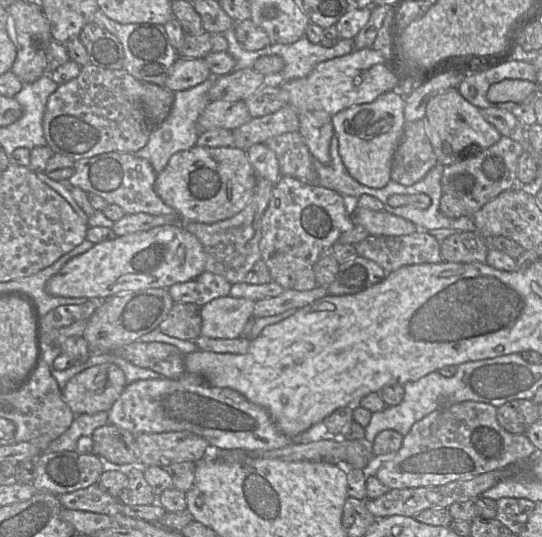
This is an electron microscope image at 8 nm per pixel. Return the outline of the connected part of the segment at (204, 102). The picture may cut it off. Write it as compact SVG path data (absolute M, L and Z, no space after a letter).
M211 76L195 87L174 92L175 99L169 116L159 126L153 128L148 143L133 153L136 157L147 160L156 174L166 167L173 154L188 150L196 145L200 134L197 130L197 120L210 102L208 92L215 80L216 77Z

